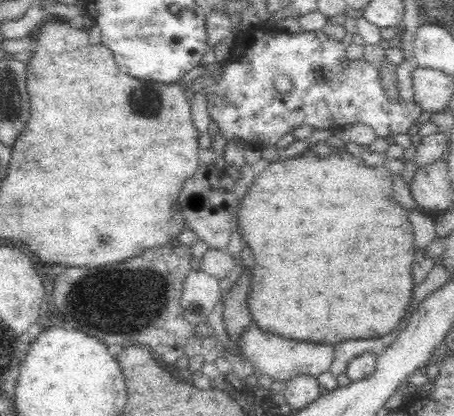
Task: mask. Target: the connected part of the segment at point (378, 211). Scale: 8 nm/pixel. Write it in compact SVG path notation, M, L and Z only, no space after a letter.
M322 129L312 134L316 142L310 142L310 147L296 158L284 161L276 160L255 178L248 188L247 194L239 200L235 212L236 222L244 236L245 245L250 244L254 250L254 278L249 294L248 308L251 320L263 331L271 332L287 339L294 339L314 344L333 346L344 340L381 338L390 334L408 315L408 308L414 296L412 264L417 260L414 249L413 228L407 210L393 197L394 176L383 165L367 166L362 158L352 156L346 148L340 148L340 142L328 142L334 137L334 129Z

